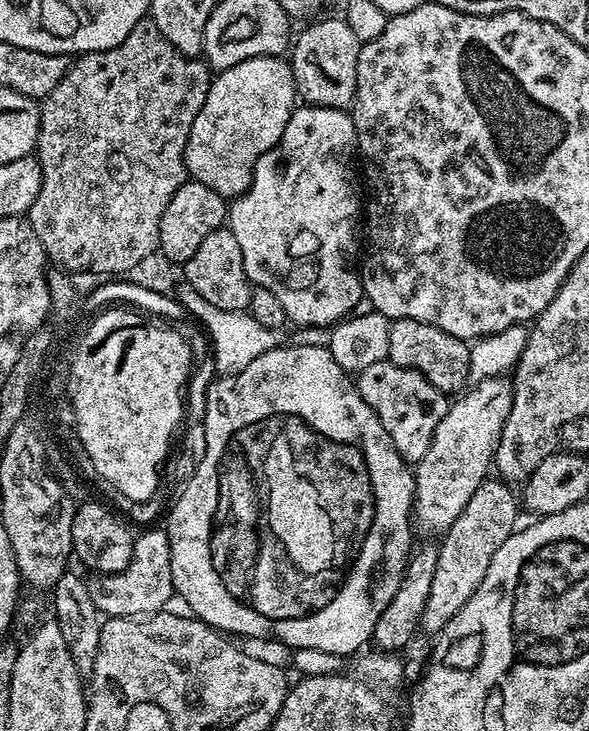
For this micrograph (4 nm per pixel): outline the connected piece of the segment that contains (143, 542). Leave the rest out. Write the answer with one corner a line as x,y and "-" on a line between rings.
149,527
141,536
137,535
132,542
132,557
130,566
118,574
109,576
93,575
87,581
90,598
100,614
108,618
143,618
151,616
163,609
168,599
173,599
174,589
172,586
172,571
170,570
170,544
168,542
168,533
163,527

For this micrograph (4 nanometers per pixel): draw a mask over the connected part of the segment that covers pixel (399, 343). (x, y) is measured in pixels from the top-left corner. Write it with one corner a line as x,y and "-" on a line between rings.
410,318
390,323
388,359
398,366
412,368
422,374
439,392
456,394
469,383
470,354
469,341
454,338
454,334
446,334
446,330
438,330
438,326
419,324

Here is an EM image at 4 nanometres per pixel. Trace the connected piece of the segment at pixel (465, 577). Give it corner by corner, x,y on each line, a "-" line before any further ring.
499,478
485,480
482,486
478,486
478,490
474,490
470,502
466,502
466,510
462,510
462,514
458,514
458,518
448,527
448,531
443,533
441,540
444,541
439,541
438,544
440,549
438,570
434,570
434,583
430,586
430,598
426,598
426,610
422,610
420,619
420,628
423,631
438,634
444,629
446,622
450,622
450,618
454,618
454,614
458,614
458,610
462,610
462,606
466,606
466,602
470,602
474,590
478,590
478,586
482,586
482,578
486,578
486,570
490,570
490,562
494,558
494,554
498,554
498,546
502,546
502,542
506,542
506,538
512,536
517,527
518,496
517,493
515,496
508,488
511,487

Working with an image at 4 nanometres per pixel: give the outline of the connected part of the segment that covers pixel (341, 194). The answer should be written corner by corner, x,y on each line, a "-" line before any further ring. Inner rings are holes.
300,106
297,107
296,111
293,112
290,122
286,122
286,130
282,130
282,138
279,144
275,144
266,154
262,154
262,158
258,158
258,162
252,168
252,181
248,187
247,192
243,196
237,196
235,199
228,204
228,215
226,217
226,227
228,227
234,234
234,238
238,238
238,246
242,249
242,262
246,266
246,274
248,279
252,281
253,285
258,287
265,287
266,290
270,290
270,293
274,294
278,298
278,302
282,304
287,319
293,324
313,324
316,328
327,329
329,326
335,325
337,322
345,319
349,314
357,311
356,303
361,303
362,300
362,289
360,286
360,274
359,271
354,267
352,268
352,259
356,256
356,223
361,223
362,220
362,196
356,193
356,184
352,181
352,156
354,160
354,149
356,148
356,127
352,121
351,115
343,108
313,108
311,106

